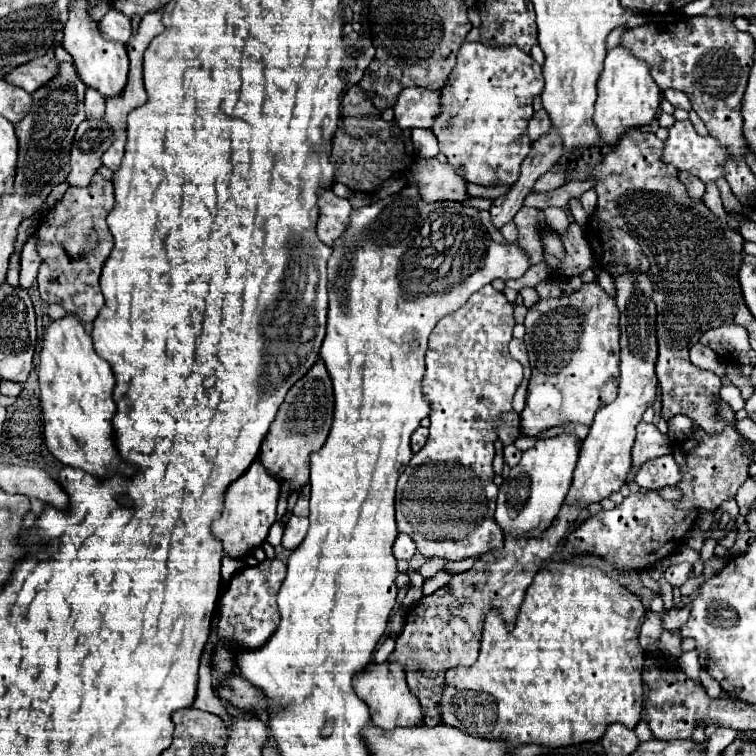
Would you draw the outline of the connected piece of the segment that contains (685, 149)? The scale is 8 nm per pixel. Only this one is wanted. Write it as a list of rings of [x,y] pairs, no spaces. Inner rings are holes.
[[[689,120],[675,122],[675,126],[669,128],[663,162],[673,164],[677,170],[687,170],[709,184],[723,176],[725,160],[727,152],[719,140],[709,134],[699,136]]]

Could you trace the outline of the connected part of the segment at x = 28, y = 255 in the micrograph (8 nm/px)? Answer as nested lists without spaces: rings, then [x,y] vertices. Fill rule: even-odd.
[[[31,236],[21,252],[21,288],[29,288],[37,278],[41,256],[37,252],[37,240]]]

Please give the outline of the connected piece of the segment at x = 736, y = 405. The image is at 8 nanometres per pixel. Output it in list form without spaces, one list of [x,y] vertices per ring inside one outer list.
[[[723,384],[723,386],[721,386],[719,396],[721,396],[729,406],[731,406],[731,410],[733,410],[733,412],[743,410],[743,406],[745,406],[745,400],[741,398],[739,388],[737,388],[737,386],[733,386],[733,384]]]

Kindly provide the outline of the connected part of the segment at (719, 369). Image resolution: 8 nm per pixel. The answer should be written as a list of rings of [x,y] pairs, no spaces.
[[[695,344],[691,348],[691,362],[697,368],[717,374],[719,378],[723,378],[723,374],[725,374],[725,362],[715,352],[707,352],[707,346],[703,346],[703,344]]]

